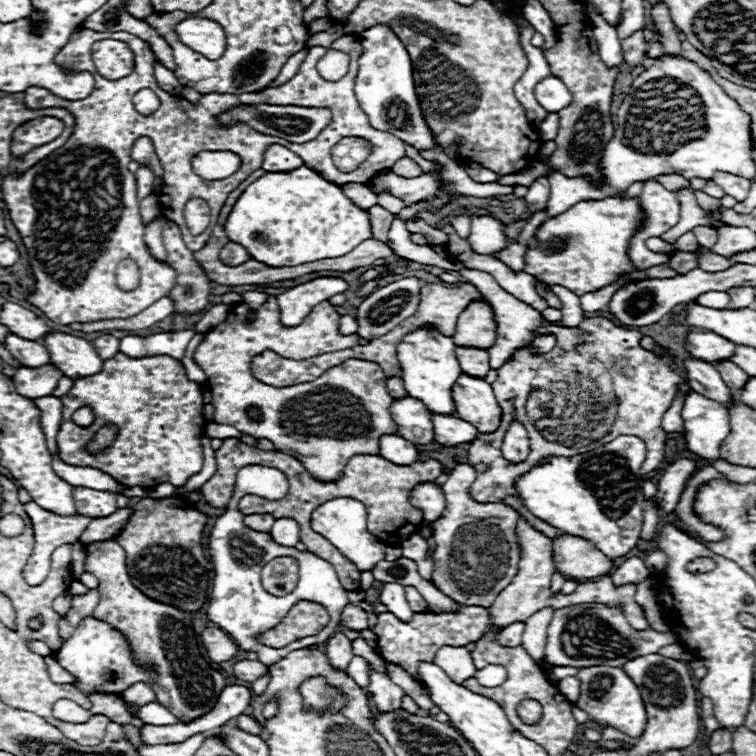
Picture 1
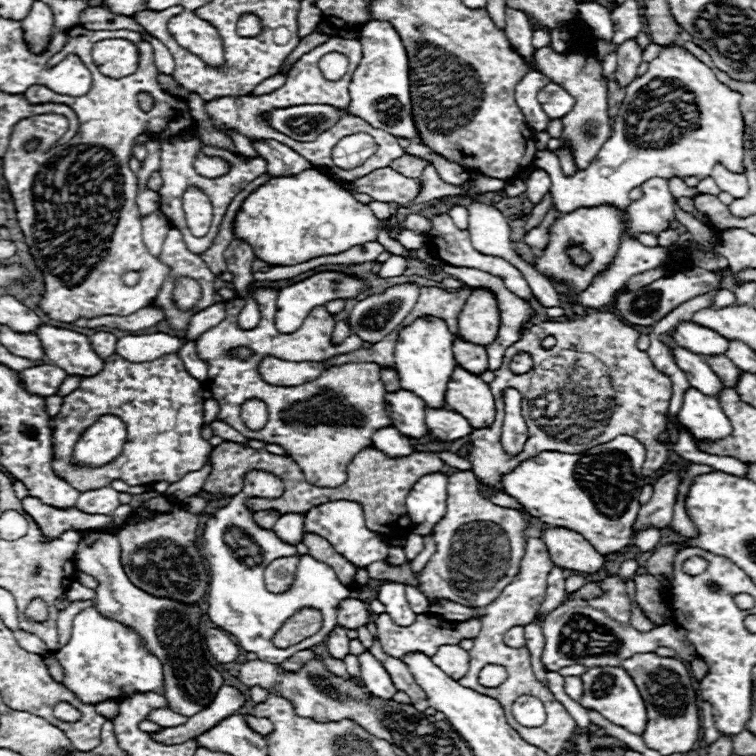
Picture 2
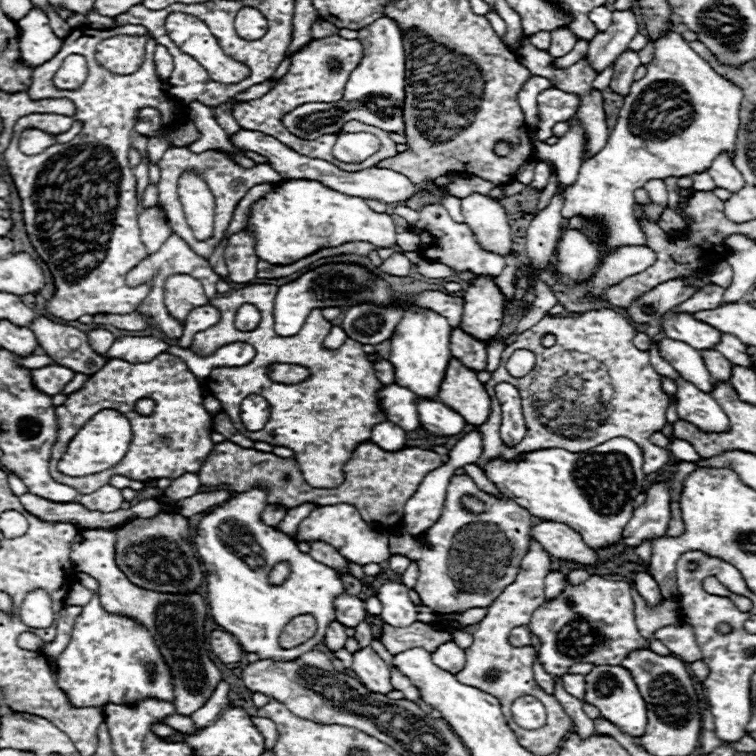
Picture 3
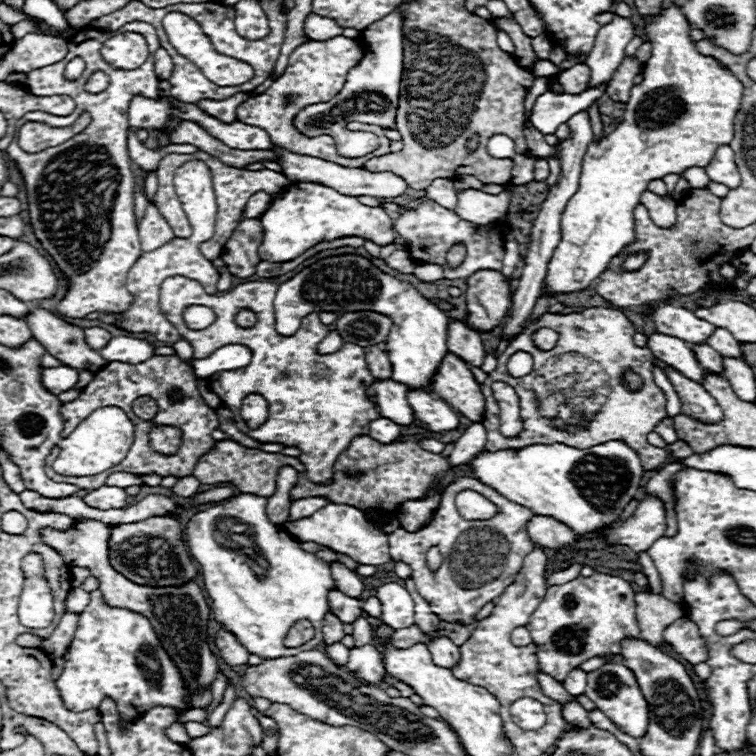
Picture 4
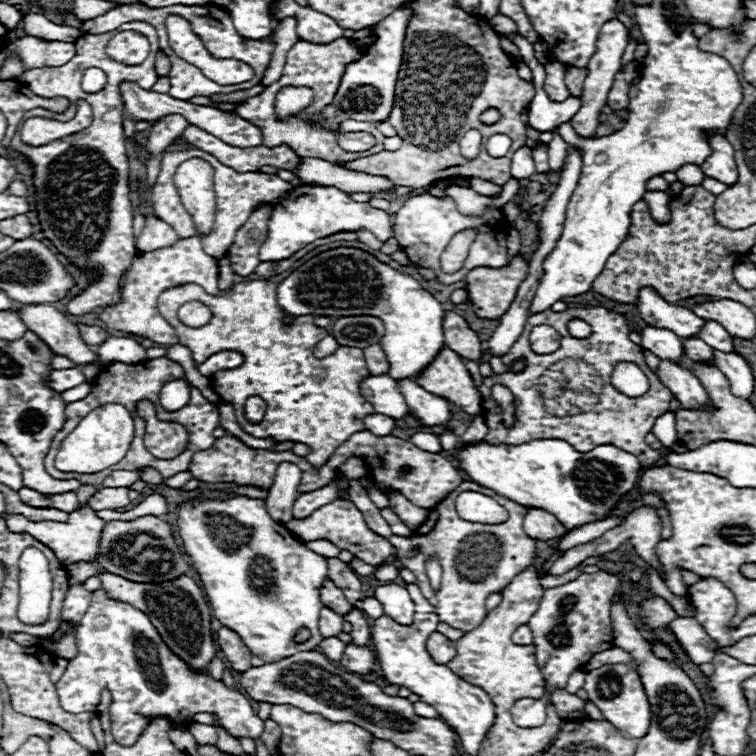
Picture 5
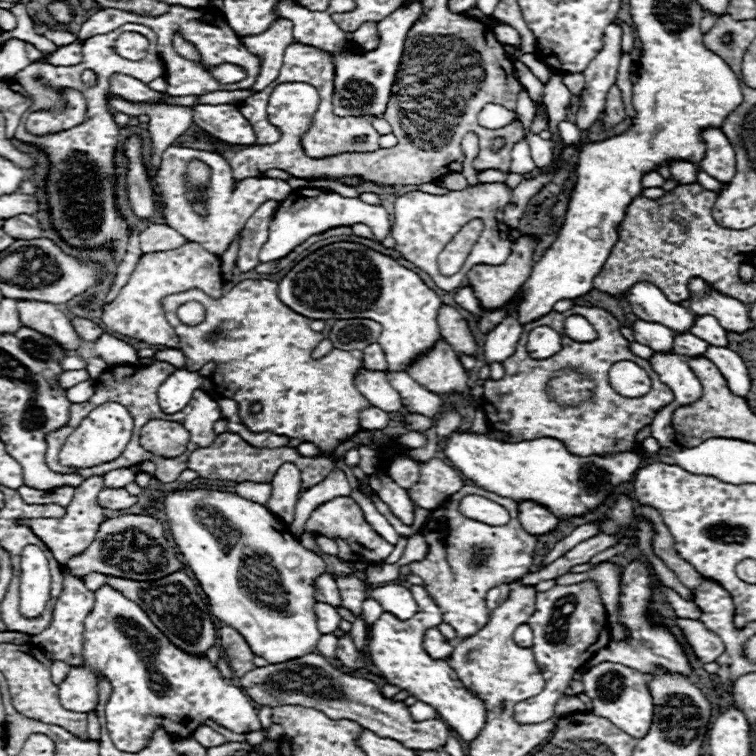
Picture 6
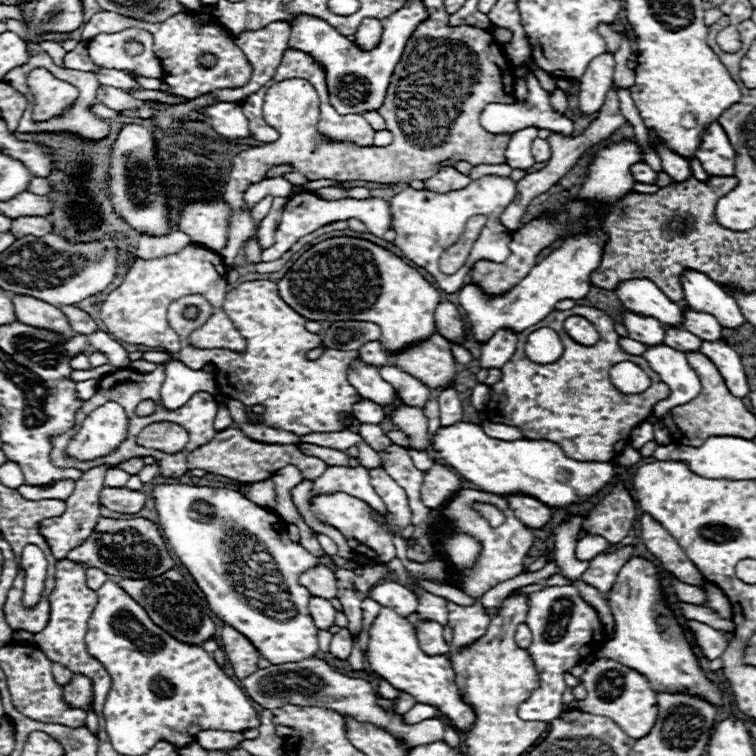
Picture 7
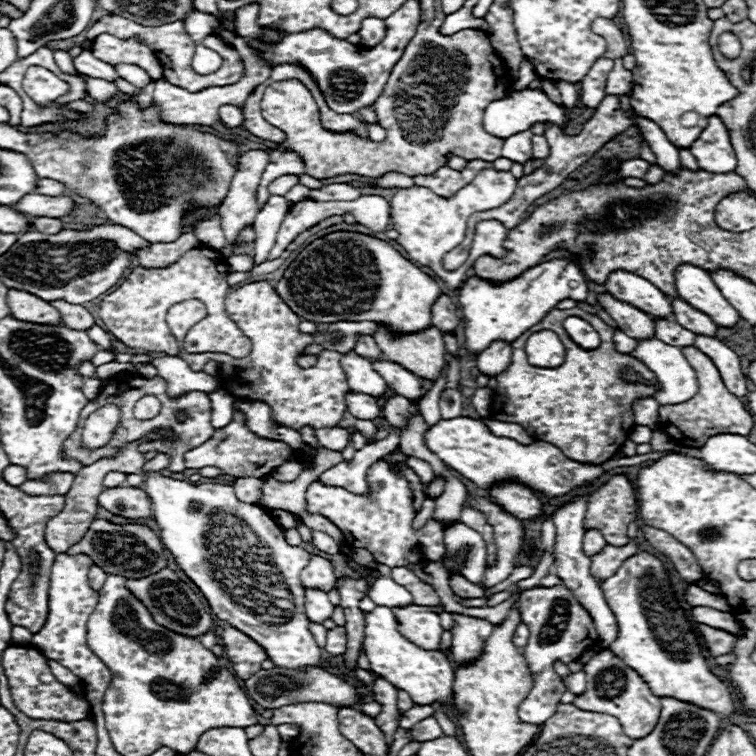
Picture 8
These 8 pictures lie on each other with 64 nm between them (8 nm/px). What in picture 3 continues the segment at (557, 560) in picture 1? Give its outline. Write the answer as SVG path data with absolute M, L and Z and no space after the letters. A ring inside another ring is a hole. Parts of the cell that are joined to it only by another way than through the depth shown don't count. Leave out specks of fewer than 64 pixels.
M542 520L532 528L532 538L538 540L546 552L558 560L574 562L578 566L594 566L598 560L596 552L586 546L582 536L566 524Z

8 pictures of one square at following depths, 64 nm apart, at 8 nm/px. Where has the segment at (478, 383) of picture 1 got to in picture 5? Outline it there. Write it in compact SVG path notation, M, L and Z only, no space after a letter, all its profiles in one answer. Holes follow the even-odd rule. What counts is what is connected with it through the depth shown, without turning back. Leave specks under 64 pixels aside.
M444 348L416 382L436 396L446 396L446 400L460 406L470 416L482 414L482 396L464 360L450 348Z

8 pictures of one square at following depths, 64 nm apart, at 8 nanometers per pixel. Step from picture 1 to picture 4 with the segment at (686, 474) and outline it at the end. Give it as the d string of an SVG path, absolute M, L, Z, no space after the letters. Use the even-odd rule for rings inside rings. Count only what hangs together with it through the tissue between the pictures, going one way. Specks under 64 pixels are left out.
M646 496L634 514L614 528L606 540L610 544L626 544L634 552L648 550L666 530L666 510L658 496Z

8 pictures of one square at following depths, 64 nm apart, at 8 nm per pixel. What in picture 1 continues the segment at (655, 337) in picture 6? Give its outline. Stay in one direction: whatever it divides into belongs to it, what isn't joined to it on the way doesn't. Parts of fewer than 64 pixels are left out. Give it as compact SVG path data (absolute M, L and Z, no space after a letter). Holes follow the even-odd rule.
M686 360L686 376L694 392L702 392L702 396L722 400L722 404L726 406L734 402L732 390L722 382L720 372L712 364L702 360Z

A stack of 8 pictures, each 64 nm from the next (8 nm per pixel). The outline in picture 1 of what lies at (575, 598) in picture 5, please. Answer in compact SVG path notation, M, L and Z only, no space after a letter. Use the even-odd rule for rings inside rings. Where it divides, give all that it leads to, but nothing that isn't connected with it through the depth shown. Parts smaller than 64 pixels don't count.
M576 604L576 606L566 606L560 610L554 610L554 618L548 624L548 642L546 642L546 658L552 666L576 666L576 668L586 668L586 666L614 666L620 668L624 666L628 660L634 660L638 656L646 656L646 654L656 654L662 646L666 644L676 644L678 638L668 632L656 632L656 630L634 630L626 618L622 616L622 612L608 608L604 604Z

